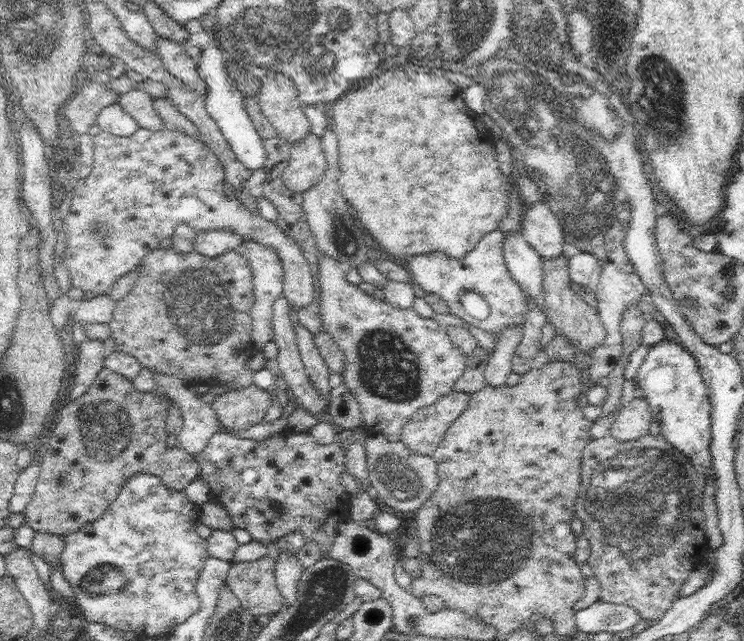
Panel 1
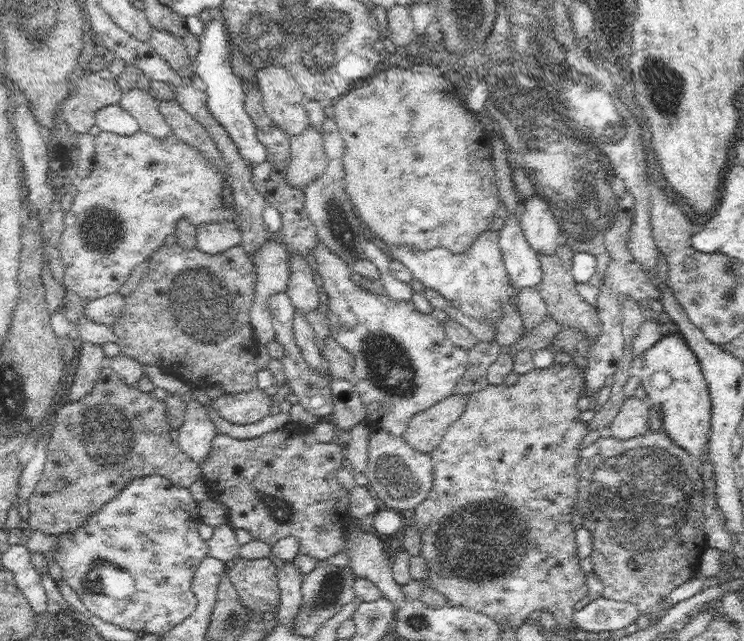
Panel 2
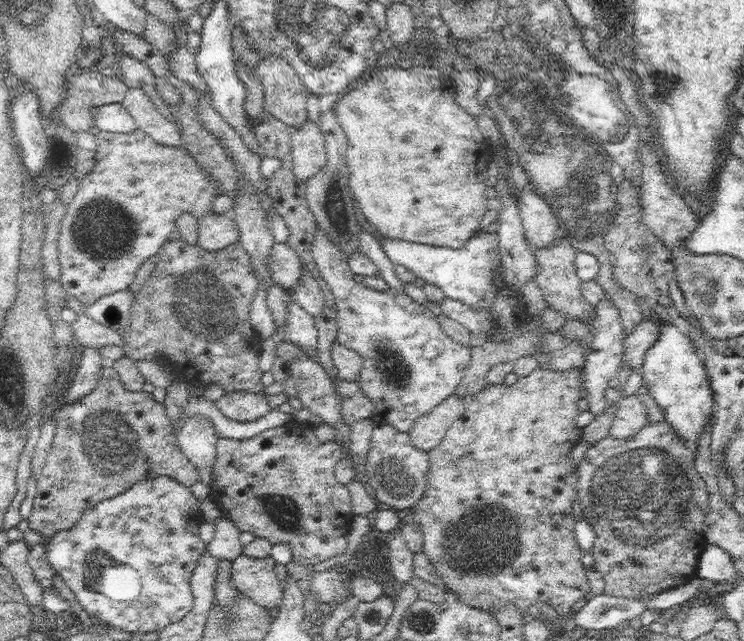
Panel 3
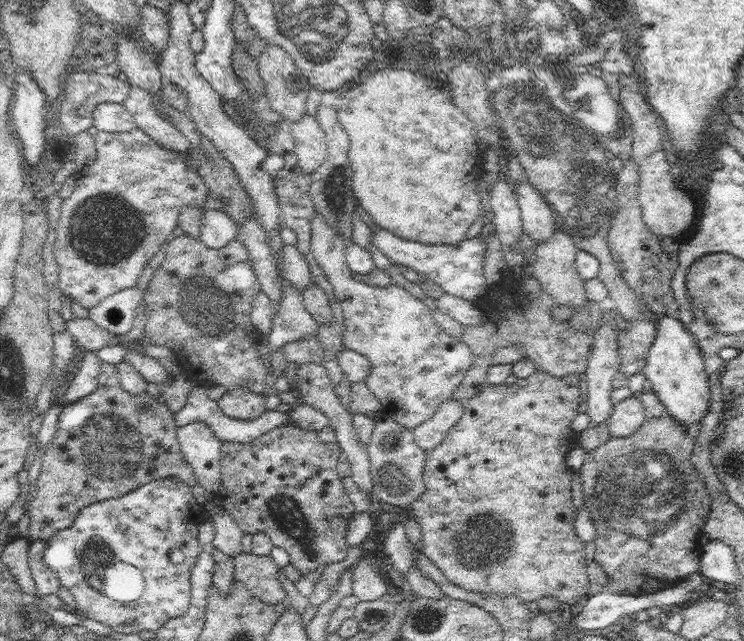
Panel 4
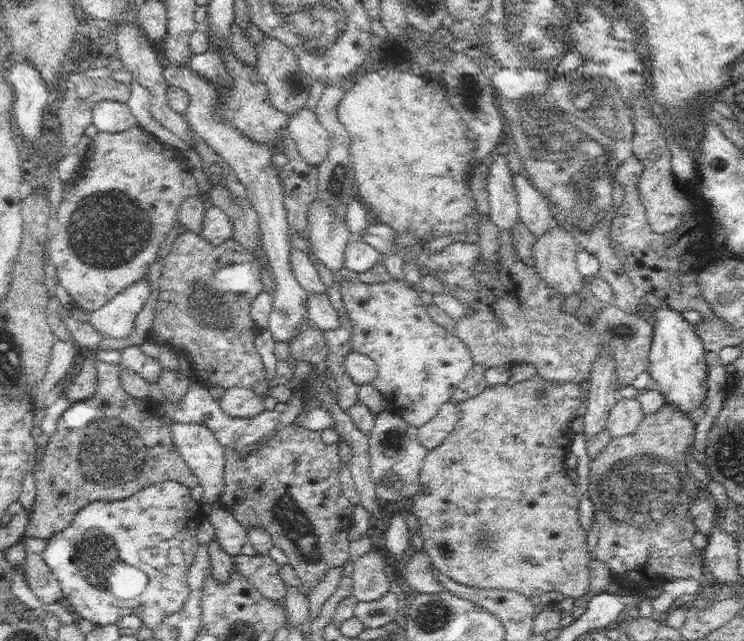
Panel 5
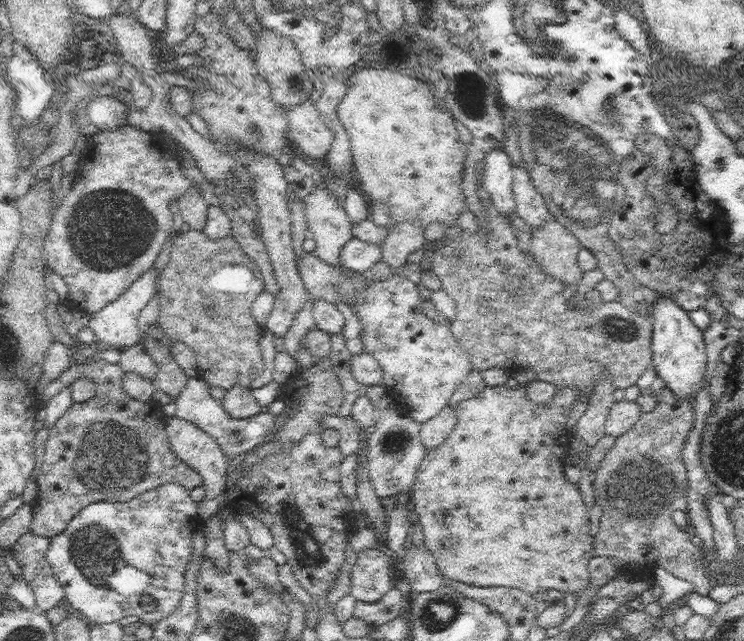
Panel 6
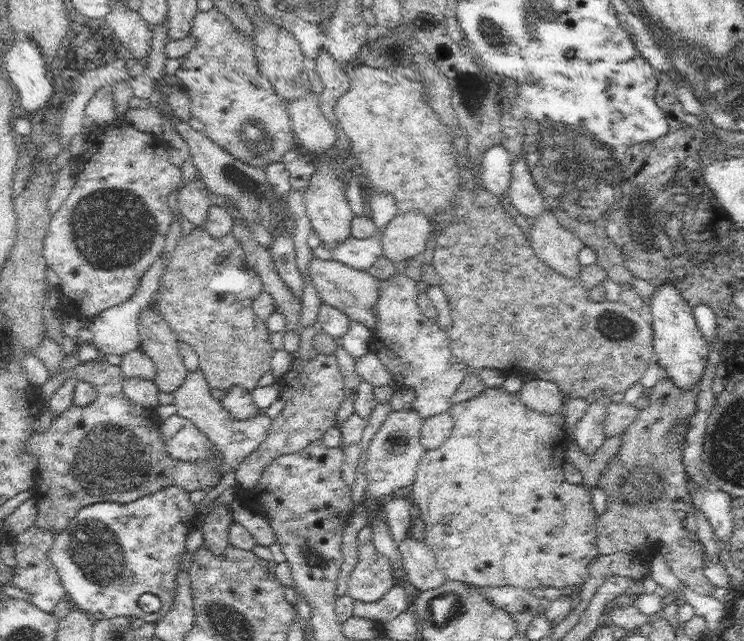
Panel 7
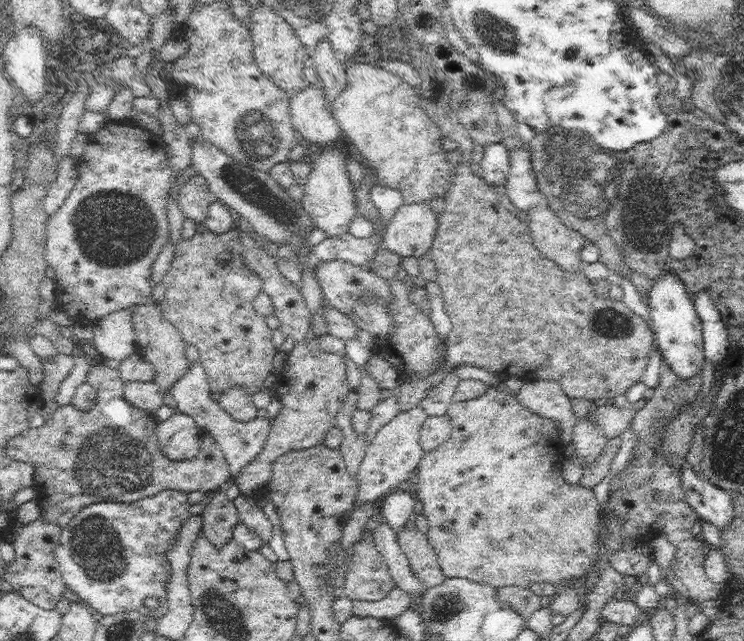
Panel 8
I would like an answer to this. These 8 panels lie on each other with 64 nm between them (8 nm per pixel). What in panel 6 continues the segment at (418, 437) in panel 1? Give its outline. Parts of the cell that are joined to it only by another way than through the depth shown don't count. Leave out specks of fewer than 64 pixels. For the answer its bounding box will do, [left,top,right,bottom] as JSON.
[419,404,458,450]

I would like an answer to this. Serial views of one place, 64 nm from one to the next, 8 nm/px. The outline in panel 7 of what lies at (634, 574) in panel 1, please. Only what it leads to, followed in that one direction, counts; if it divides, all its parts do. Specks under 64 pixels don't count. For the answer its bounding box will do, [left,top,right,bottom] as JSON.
[596,374,716,595]

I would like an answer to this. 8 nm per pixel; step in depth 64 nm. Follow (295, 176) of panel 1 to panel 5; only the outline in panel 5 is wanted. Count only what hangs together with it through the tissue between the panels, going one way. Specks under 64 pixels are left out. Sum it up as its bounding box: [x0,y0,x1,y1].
[284,106,329,165]

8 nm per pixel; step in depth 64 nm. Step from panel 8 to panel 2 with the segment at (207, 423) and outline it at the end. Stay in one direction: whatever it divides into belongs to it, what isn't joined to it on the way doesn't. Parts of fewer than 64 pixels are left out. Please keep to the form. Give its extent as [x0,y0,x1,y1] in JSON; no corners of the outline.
[204,404,291,439]

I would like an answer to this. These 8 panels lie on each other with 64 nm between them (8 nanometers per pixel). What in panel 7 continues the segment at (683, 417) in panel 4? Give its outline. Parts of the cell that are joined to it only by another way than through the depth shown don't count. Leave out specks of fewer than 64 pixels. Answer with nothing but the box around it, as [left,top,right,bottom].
[647,282,709,391]

